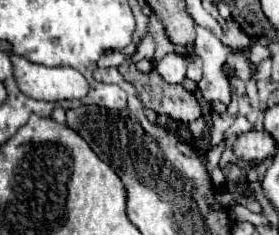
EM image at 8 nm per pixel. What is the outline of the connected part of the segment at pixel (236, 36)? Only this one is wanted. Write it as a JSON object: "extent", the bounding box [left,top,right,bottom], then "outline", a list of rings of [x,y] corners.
{"extent":[223,19,249,49],"outline":[[[233,19],[227,25],[229,25],[229,31],[223,35],[223,43],[229,47],[243,47],[245,49],[249,45],[249,37],[241,31],[241,27]]]}

